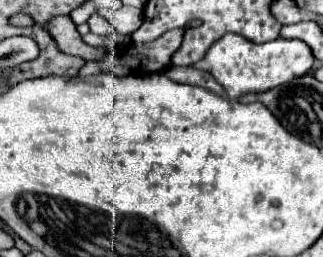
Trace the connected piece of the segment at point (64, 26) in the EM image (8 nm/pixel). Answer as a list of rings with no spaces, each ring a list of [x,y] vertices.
[[[55,16],[45,24],[45,30],[63,54],[79,56],[83,60],[103,60],[107,54],[105,48],[91,48],[81,40],[71,16]]]

